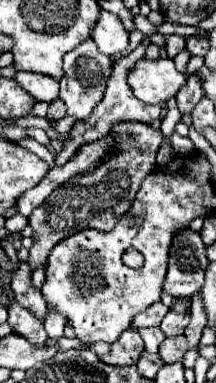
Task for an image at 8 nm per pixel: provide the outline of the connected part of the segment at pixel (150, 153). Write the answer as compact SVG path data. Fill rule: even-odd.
M137 121L113 123L109 135L115 141L113 153L109 153L93 173L73 175L69 181L59 185L59 189L55 189L47 197L47 201L31 213L29 217L29 225L33 227L33 247L29 249L31 269L43 265L53 245L57 245L61 239L83 229L111 231L123 217L123 213L131 209L131 203L141 187L141 181L155 167L155 155L163 143L163 135L159 129L153 129L151 125Z

